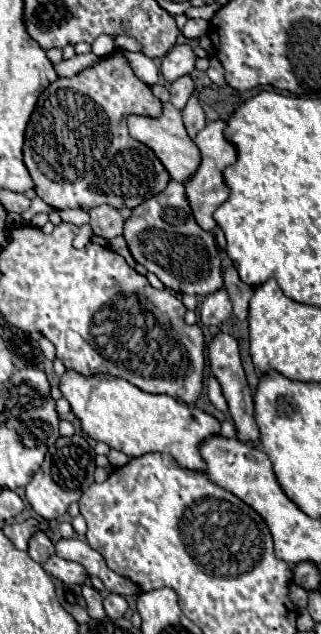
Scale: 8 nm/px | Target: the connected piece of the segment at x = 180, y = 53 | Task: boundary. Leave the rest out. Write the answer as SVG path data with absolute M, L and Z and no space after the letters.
M189 44L175 46L163 60L161 60L161 74L167 82L175 82L177 78L191 74L195 68L195 54Z

